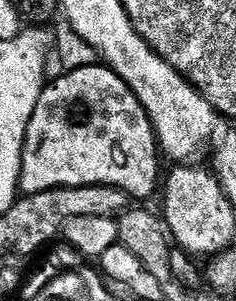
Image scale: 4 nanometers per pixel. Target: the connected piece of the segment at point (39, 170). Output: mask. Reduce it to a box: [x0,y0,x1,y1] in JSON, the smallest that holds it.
[19,63,162,197]

